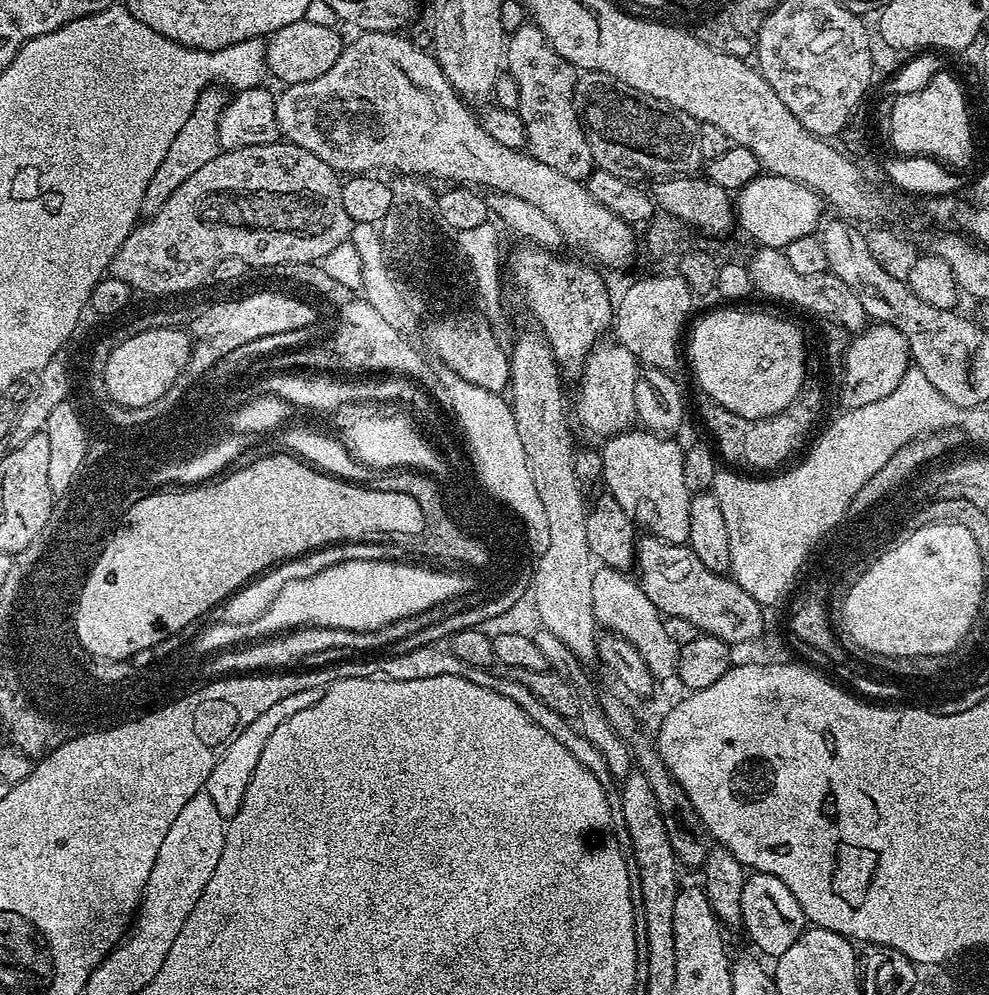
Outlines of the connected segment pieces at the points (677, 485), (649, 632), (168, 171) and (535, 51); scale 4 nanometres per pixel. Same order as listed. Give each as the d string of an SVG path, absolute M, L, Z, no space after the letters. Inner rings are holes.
M627 430L607 437L604 448L599 449L604 467L602 484L637 529L671 544L687 544L692 496L683 474L685 449L674 441L647 430Z
M605 566L596 570L591 582L591 601L594 602L597 625L613 635L626 638L642 655L655 681L672 678L675 675L679 645L667 637L663 615L646 597L639 583L626 577L623 571Z
M220 86L205 88L190 118L186 120L186 126L182 126L174 142L170 142L170 150L166 150L166 158L162 158L162 166L154 170L154 178L150 178L150 186L146 186L142 209L145 217L155 214L164 205L166 198L170 198L170 194L174 194L174 190L178 190L178 186L182 186L182 182L190 178L190 174L195 174L200 167L206 166L206 162L210 162L221 152L218 132L220 116L223 115L226 105L226 95L224 96L223 91L225 92L225 89Z
M528 22L511 33L506 40L506 72L514 78L518 89L518 113L525 128L527 140L526 150L538 162L546 162L546 166L554 166L558 174L566 174L566 178L574 178L581 182L587 181L594 169L590 146L586 142L584 125L578 118L574 106L574 86L578 75L577 69L572 67L566 58L562 58L548 44L542 30L535 23Z

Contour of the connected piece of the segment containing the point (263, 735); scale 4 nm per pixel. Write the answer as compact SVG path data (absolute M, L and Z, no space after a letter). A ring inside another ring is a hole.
M311 687L310 690L300 690L295 694L290 694L287 698L282 698L269 709L264 710L257 718L250 722L246 729L242 730L238 737L234 738L234 742L227 747L226 753L223 754L217 766L210 772L205 784L204 790L214 801L214 806L218 812L230 818L238 810L241 805L242 798L245 796L246 786L249 785L250 778L253 777L253 772L258 766L258 759L262 756L262 749L266 744L266 739L274 734L274 730L286 722L293 714L298 714L301 710L306 710L309 706L314 706L322 698L325 687Z

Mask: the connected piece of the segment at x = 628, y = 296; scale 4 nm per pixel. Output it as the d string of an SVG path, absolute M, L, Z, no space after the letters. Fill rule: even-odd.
M679 274L644 276L625 290L614 304L615 339L641 364L668 372L682 356L680 331L689 323L694 295Z

